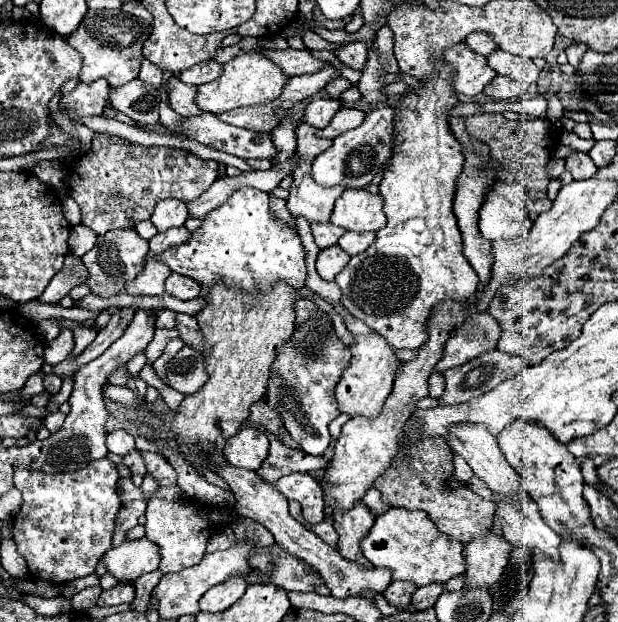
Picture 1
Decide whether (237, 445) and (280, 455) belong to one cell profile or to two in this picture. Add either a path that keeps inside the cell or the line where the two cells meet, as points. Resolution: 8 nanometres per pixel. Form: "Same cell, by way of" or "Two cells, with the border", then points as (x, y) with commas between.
Two cells, with the border (243, 427), (260, 430), (269, 440), (268, 457), (262, 462), (260, 468), (255, 471)

